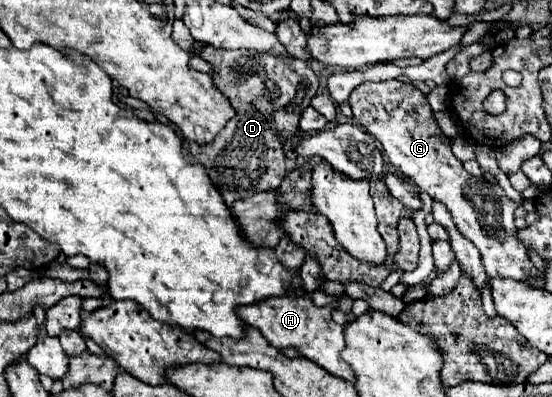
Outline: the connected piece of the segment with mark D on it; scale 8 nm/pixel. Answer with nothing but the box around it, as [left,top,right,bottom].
[182,46,320,206]

